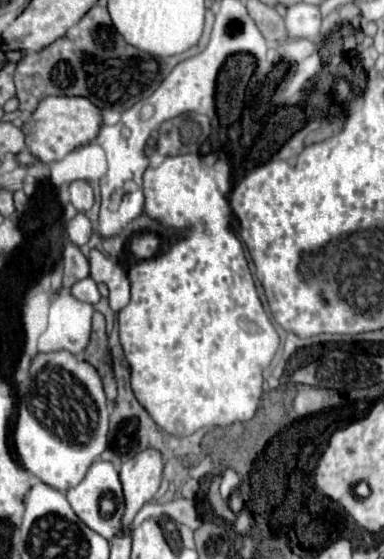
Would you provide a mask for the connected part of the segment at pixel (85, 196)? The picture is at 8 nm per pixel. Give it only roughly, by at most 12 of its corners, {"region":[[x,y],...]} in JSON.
{"region":[[87,181],[71,183],[71,203],[77,211],[89,211],[93,189]]}

